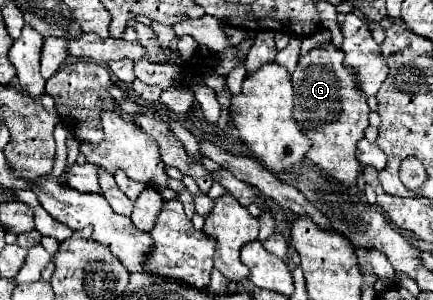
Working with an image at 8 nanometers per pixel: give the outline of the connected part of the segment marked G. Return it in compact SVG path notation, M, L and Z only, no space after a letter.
M331 44L315 48L299 58L291 76L295 88L293 116L299 122L303 134L311 140L307 158L323 168L329 176L337 178L343 186L355 186L361 172L361 162L355 156L357 142L363 138L363 132L369 126L371 110L367 106L367 98L355 88L343 58L345 54Z

